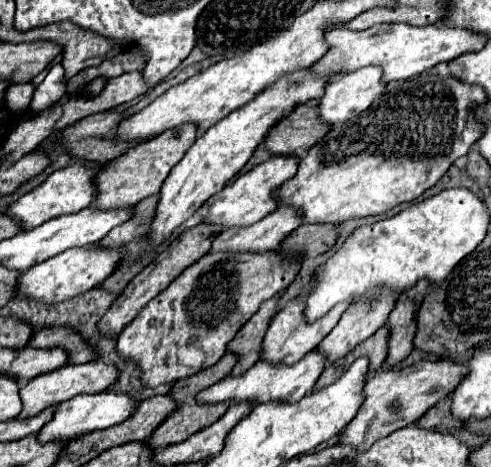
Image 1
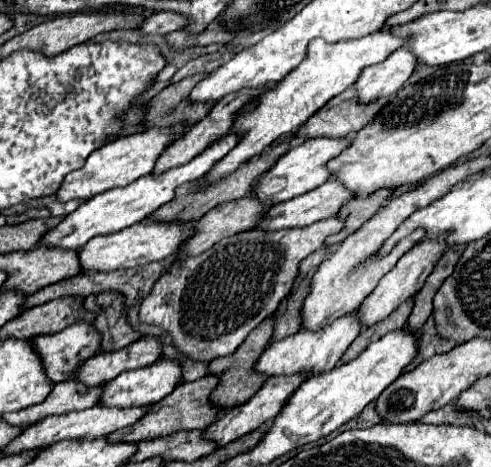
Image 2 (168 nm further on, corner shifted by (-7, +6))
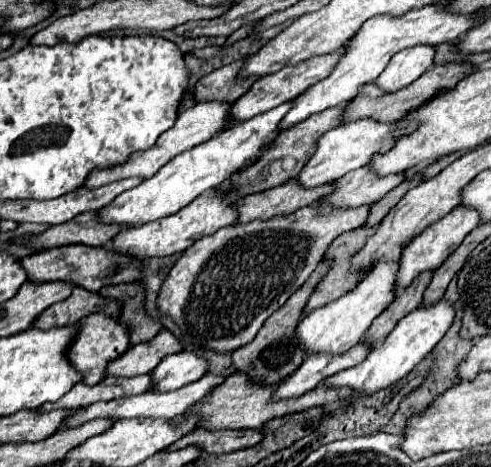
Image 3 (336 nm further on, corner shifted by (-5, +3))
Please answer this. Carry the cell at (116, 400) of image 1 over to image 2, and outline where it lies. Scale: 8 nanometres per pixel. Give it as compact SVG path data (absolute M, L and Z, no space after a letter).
M157 360L151 366L119 374L115 380L109 380L109 382L101 384L101 396L99 396L97 404L105 406L105 408L121 408L121 410L125 410L125 408L145 408L145 406L151 406L151 404L163 400L169 392L173 392L179 378L181 378L181 368L179 368L177 362Z

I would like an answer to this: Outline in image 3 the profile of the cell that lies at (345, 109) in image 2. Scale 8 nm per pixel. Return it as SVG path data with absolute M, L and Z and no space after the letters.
M447 63L447 65L435 65L429 71L425 71L425 75L421 75L421 79L413 81L409 87L403 87L401 91L395 93L387 93L377 85L365 85L363 91L349 101L349 111L345 111L345 121L351 119L365 119L365 117L373 117L379 121L401 121L409 111L421 107L423 103L427 103L429 99L433 99L435 95L439 95L441 91L453 89L463 77L467 77L469 73L473 73L473 65L465 65L465 63Z

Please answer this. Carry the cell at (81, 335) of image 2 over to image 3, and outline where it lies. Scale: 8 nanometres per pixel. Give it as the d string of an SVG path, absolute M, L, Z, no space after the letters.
M93 313L85 321L81 321L77 341L69 349L69 359L71 359L73 367L83 375L83 383L95 385L101 379L105 379L107 363L121 357L129 347L131 347L129 329L127 329L125 323L121 323L119 319L107 317L105 313Z

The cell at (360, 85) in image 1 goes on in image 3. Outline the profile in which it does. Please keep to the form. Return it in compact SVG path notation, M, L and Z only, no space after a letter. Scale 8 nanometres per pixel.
M415 45L403 49L397 55L393 55L393 59L385 67L385 71L377 77L375 83L383 91L389 93L399 91L401 87L407 87L409 83L419 79L433 65L433 59L435 59L435 47L429 45Z

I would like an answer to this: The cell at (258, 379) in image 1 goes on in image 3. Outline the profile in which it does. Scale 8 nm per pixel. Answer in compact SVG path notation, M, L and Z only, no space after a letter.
M383 261L377 267L369 271L369 275L351 291L347 291L343 297L327 303L325 307L319 307L311 315L303 317L303 321L297 327L297 337L301 345L309 353L345 353L353 345L357 345L367 329L371 327L373 319L379 317L387 305L395 299L397 295L397 269L399 261Z

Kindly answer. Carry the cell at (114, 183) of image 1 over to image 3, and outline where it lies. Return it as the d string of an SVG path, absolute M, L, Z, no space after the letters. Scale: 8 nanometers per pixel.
M339 49L339 51L333 51L333 53L327 53L327 55L317 55L313 59L307 59L307 61L301 61L297 65L289 65L277 73L271 73L271 75L265 75L261 77L257 83L253 83L253 87L239 99L233 103L231 107L231 117L233 117L233 123L241 123L243 119L249 119L253 115L259 115L259 113L265 113L285 101L293 101L295 97L299 97L301 93L305 93L311 85L319 83L321 79L329 77L331 71L335 69L339 57L345 53L345 49Z

